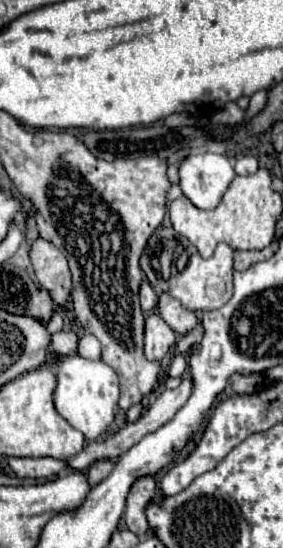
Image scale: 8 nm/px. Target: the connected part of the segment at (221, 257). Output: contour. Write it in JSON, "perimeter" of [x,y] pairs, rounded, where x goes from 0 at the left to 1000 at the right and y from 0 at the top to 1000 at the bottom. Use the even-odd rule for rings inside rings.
{"perimeter":[[[562,416],[541,427],[541,434],[527,438],[527,449],[512,453],[512,460],[498,467],[498,489],[505,489],[505,496],[519,500],[519,507],[541,522],[569,526],[576,533],[590,529],[611,544],[640,547],[640,555],[661,566],[760,566],[760,562],[781,562],[788,555],[802,555],[816,547],[816,536],[823,536],[823,453],[802,449],[795,442],[781,442],[760,453],[760,464],[731,474],[710,471],[696,460],[682,464],[675,453],[682,453],[682,445],[661,434],[647,434],[640,427],[625,427],[611,416]],[[597,442],[625,442],[625,464],[618,464],[618,478],[611,478],[597,511],[576,511],[569,493],[548,489],[555,471],[548,471],[541,456],[548,456],[555,445],[590,449]]]}

